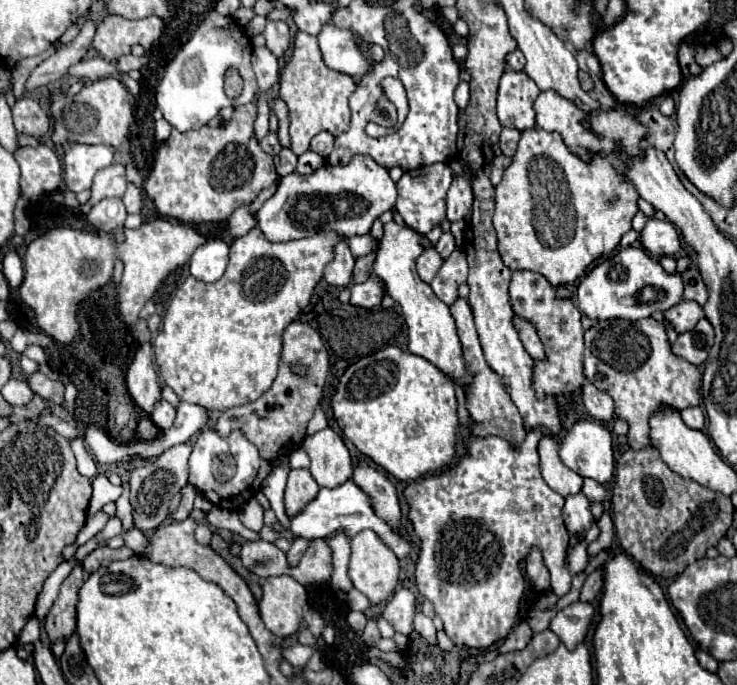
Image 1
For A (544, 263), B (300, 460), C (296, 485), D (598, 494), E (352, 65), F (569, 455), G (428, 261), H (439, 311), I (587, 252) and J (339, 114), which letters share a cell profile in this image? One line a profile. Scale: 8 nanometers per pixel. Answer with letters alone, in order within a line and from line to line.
A I
B
C
D
E
F
G
H
J

